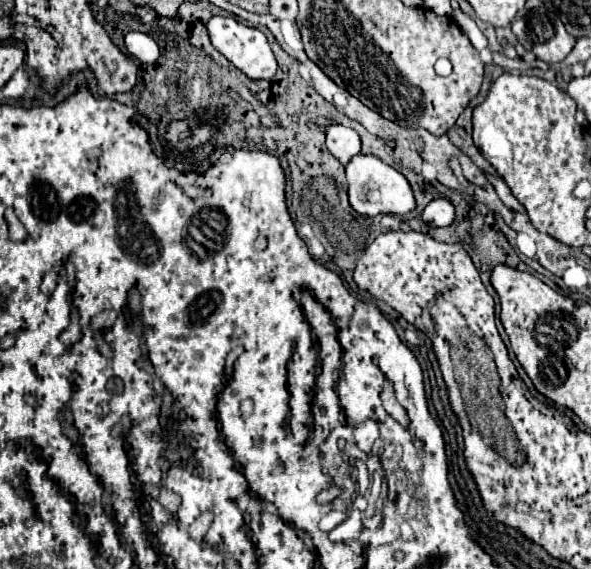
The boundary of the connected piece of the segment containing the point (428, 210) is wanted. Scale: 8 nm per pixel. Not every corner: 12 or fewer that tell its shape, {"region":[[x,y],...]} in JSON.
{"region":[[433,199],[421,219],[429,227],[449,227],[455,207],[449,199]]}

